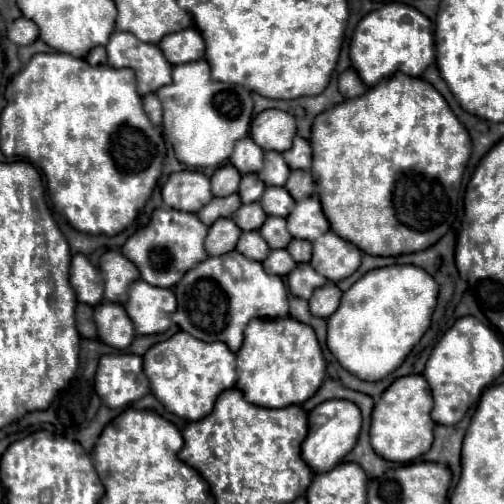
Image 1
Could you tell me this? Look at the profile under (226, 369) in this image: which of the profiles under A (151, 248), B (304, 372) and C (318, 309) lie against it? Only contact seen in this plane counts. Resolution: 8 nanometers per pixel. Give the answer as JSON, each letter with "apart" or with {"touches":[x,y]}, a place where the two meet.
{"A":"apart","B":{"touches":[236,370]},"C":"apart"}

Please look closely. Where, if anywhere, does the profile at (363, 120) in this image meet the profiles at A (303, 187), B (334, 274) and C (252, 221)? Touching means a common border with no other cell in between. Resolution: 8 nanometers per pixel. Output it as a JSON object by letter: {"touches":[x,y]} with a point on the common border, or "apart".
{"A":{"touches":[313,180]},"B":{"touches":[346,239]},"C":"apart"}

